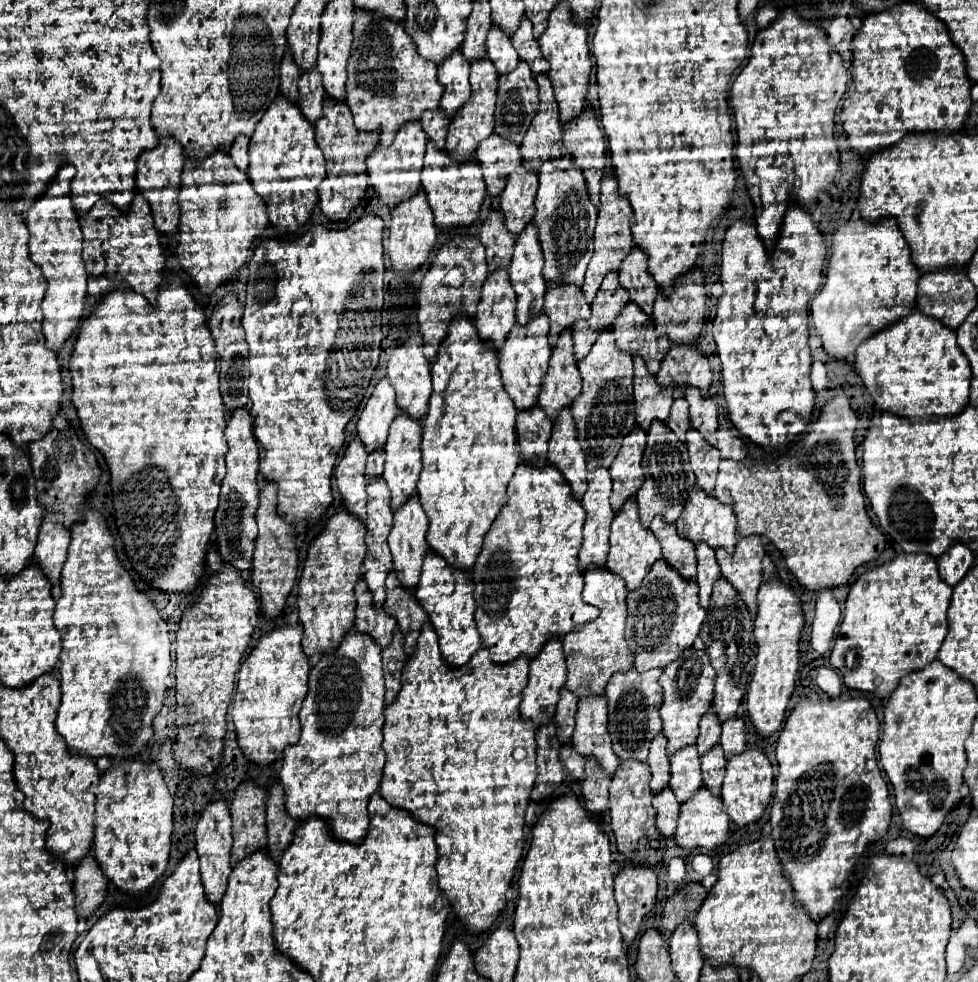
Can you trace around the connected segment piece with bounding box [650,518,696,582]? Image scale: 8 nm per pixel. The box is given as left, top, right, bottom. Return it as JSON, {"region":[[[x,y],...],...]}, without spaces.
{"region":[[[654,518],[654,522],[650,524],[650,530],[662,544],[664,562],[670,564],[682,578],[694,582],[696,580],[694,546],[690,546],[690,542],[682,542],[682,538],[678,538],[676,526],[666,526],[662,518]]]}

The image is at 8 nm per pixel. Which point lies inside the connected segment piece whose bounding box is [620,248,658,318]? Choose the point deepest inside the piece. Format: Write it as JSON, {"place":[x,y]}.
{"place":[634,277]}

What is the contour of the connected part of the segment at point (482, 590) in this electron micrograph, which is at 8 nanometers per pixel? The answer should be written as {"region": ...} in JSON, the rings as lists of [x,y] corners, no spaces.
{"region":[[[520,462],[508,486],[508,504],[488,530],[472,572],[476,626],[492,662],[504,664],[520,656],[534,658],[548,640],[562,638],[598,618],[598,608],[582,602],[584,576],[578,572],[578,550],[582,544],[584,520],[586,512],[582,504],[572,498],[562,474],[554,466],[546,464],[546,468],[536,470]]]}

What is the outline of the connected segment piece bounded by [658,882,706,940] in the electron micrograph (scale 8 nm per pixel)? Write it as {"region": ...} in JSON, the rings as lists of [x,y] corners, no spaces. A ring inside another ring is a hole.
{"region":[[[694,882],[684,886],[682,890],[678,890],[672,898],[668,898],[664,912],[662,912],[662,924],[658,928],[660,934],[666,940],[670,940],[676,926],[680,926],[686,920],[696,916],[704,898],[706,898],[706,888],[702,884],[694,884]]]}

